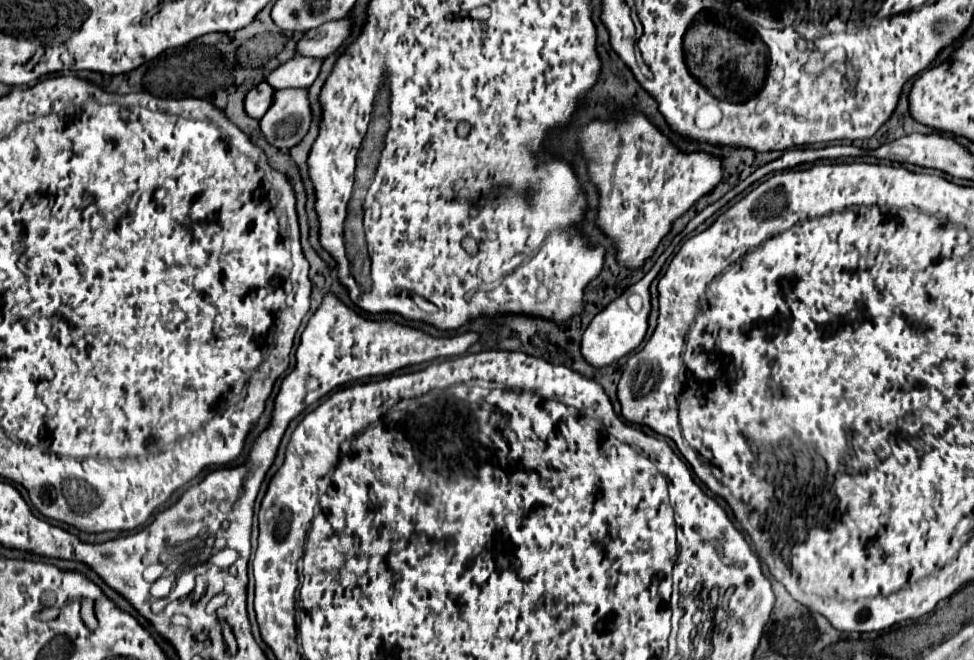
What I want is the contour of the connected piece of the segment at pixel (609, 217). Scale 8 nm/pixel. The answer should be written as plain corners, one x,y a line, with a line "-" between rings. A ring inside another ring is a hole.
630,114
628,122
606,124
594,120
584,128
582,144
590,158
594,152
590,172
600,186
596,225
608,238
616,240
618,262
628,268
642,266
670,232
672,222
682,216
694,200
708,194
723,176
722,158
704,152
682,154
642,114

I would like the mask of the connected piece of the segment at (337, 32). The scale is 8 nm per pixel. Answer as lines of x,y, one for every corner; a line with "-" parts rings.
334,20
304,32
304,36
296,42
296,54
310,58
326,58
330,56
350,34
350,20

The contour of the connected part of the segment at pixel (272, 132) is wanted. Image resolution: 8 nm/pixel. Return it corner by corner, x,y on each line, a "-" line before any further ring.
278,90
272,106
260,120
260,130
266,142
282,152
296,146
308,132
312,122
308,92
302,90

